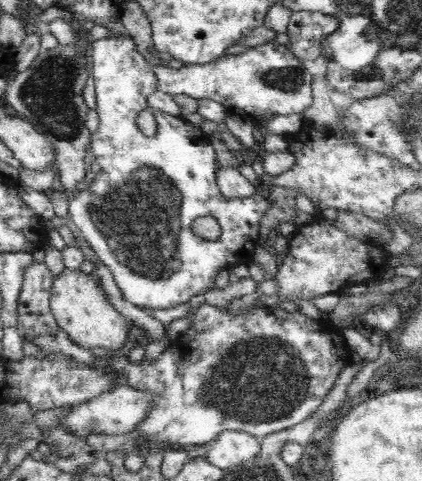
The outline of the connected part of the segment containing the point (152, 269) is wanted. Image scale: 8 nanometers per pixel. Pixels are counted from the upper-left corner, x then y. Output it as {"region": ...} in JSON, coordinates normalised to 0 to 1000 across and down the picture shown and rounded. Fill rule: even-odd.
{"region":[[[261,71],[251,79],[223,83],[220,89],[216,89],[218,152],[230,214],[225,231],[230,231],[235,243],[232,268],[218,277],[218,316],[220,331],[235,337],[235,347],[242,347],[242,353],[235,356],[223,378],[213,380],[201,397],[187,399],[173,414],[164,416],[161,447],[171,470],[182,472],[199,489],[201,499],[206,499],[227,522],[244,551],[251,551],[265,563],[273,588],[280,593],[299,626],[346,644],[410,642],[410,638],[419,638],[436,628],[467,626],[476,620],[479,611],[512,597],[512,563],[533,559],[533,555],[547,559],[550,553],[569,547],[588,549],[590,543],[600,538],[604,511],[611,509],[614,459],[618,459],[618,451],[633,443],[633,435],[645,428],[645,418],[637,414],[633,401],[621,397],[566,420],[555,420],[528,410],[512,378],[514,358],[509,358],[509,328],[514,328],[514,322],[509,320],[505,301],[500,301],[495,293],[495,283],[476,270],[474,262],[460,262],[434,243],[374,233],[367,237],[372,272],[363,283],[341,281],[339,274],[329,270],[325,243],[329,243],[334,231],[344,231],[351,222],[351,198],[370,187],[372,158],[358,143],[358,133],[339,121],[339,114],[322,98],[325,91],[318,87],[315,79],[270,71]],[[491,447],[509,451],[524,472],[524,489],[509,501],[474,495],[453,478],[453,464],[457,464],[460,455],[467,455],[467,451],[491,451]]]}

